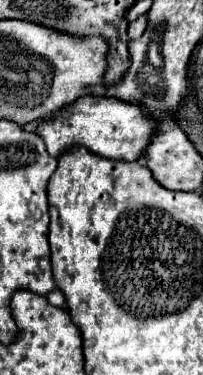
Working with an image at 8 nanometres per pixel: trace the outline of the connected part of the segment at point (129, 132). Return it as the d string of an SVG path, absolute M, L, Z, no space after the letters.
M80 97L76 103L52 113L48 121L40 123L36 135L46 143L46 151L52 157L58 157L62 151L74 145L82 145L92 153L108 159L138 161L146 155L146 149L156 131L156 121L146 115L138 105L128 105L114 97Z

